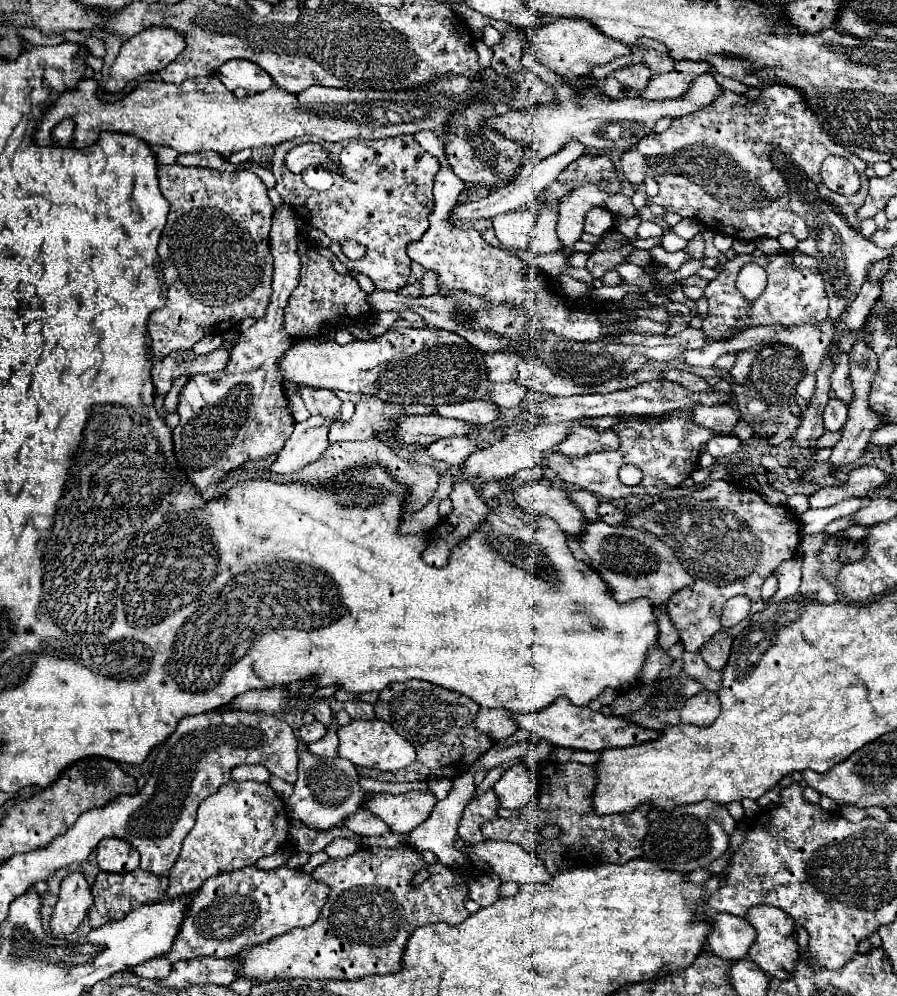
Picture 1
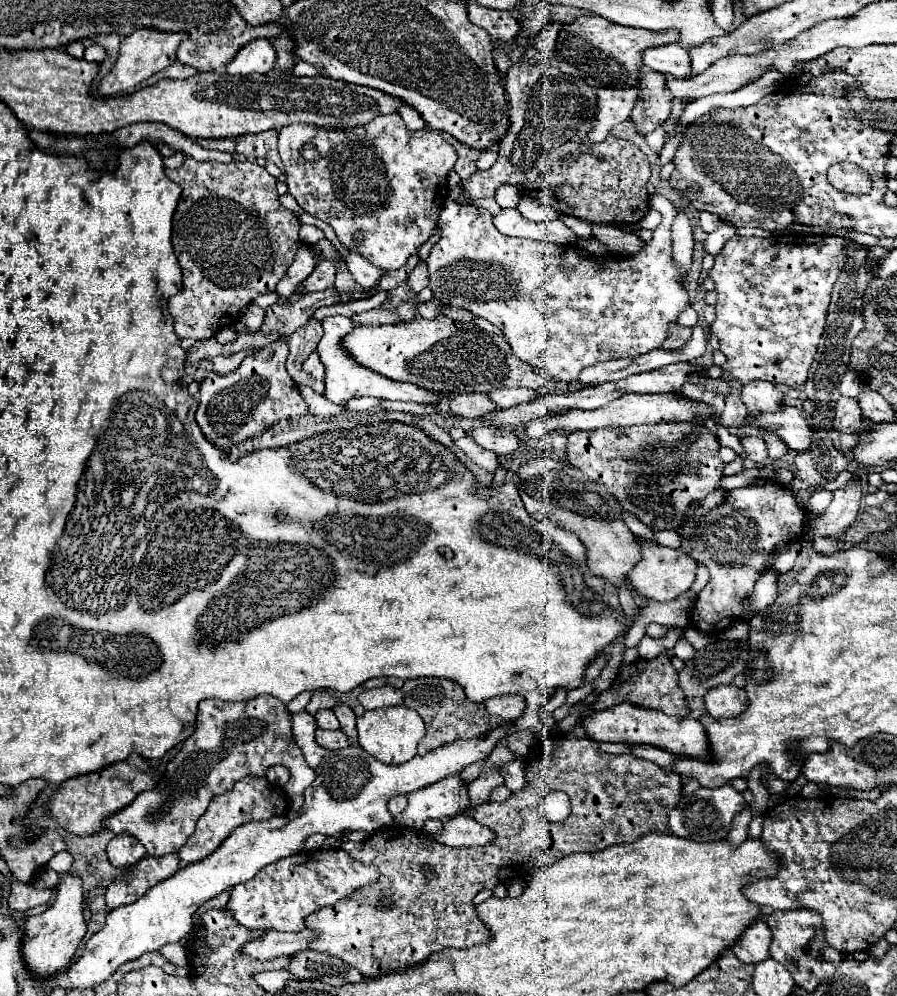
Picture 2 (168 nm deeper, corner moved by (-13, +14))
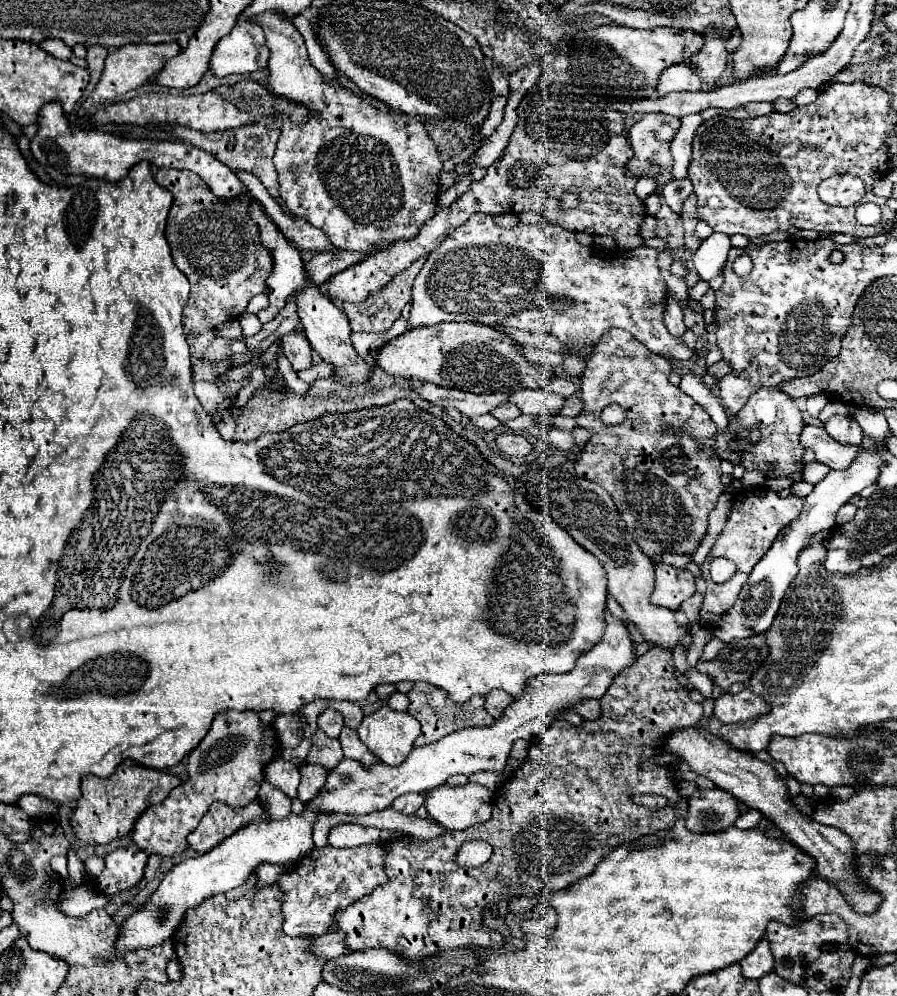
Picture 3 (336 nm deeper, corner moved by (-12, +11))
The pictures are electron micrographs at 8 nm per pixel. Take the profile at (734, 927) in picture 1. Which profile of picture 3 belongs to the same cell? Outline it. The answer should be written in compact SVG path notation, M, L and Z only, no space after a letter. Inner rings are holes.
M766 938L758 942L758 946L740 962L742 974L748 980L760 980L760 976L766 976L774 970L774 956L770 952L770 944Z

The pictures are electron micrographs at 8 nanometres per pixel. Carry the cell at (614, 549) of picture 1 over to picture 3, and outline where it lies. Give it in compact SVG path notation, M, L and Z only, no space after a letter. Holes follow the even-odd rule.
M666 564L656 566L656 588L650 596L650 602L654 606L676 610L694 592L696 592L694 576L688 570L676 570Z

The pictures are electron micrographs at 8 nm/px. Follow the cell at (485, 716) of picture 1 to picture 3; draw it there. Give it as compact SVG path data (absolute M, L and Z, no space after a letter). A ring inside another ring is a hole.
M492 690L488 696L486 696L486 710L492 714L492 718L500 718L504 708L512 704L512 696L504 690Z

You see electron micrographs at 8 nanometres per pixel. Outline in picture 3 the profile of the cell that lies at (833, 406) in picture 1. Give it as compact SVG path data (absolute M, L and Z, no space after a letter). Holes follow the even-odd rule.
M834 416L824 424L824 430L842 444L850 446L860 446L862 440L862 428L856 424L854 418L850 416Z

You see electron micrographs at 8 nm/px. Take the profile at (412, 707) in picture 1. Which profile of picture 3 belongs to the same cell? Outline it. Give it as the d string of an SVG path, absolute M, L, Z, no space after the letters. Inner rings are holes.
M416 682L414 688L410 690L408 698L410 698L408 714L414 716L416 720L420 720L420 726L422 726L422 734L414 742L416 748L432 744L436 740L440 740L442 736L448 736L448 734L452 734L452 732L456 732L460 728L490 726L494 722L494 718L484 708L484 698L482 696L472 696L468 702L458 704L458 702L452 702L444 690L432 686L432 684L426 684L426 682Z

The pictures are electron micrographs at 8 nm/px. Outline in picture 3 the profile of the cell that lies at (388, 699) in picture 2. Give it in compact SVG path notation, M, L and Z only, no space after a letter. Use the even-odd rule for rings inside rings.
M396 692L396 694L392 694L390 698L388 698L388 706L392 708L392 710L398 710L398 712L406 712L406 708L408 708L408 696L406 694L400 694L400 692Z

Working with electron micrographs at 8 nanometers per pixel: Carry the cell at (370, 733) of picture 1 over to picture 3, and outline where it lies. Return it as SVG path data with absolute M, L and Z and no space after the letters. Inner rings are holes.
M384 706L362 720L362 724L358 726L358 736L368 746L368 750L376 754L384 764L398 766L408 758L410 750L414 748L414 740L420 736L420 722L408 716L408 712L396 712Z

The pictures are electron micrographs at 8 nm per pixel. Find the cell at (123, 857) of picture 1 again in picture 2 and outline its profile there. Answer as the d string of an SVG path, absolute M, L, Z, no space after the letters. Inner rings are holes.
M113 837L107 845L107 857L115 867L127 867L145 857L145 847L137 837Z

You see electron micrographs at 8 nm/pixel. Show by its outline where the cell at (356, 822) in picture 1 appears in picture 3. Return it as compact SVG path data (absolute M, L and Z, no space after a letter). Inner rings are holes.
M404 794L400 798L396 798L396 802L392 802L392 808L400 814L414 814L420 806L424 804L424 794Z

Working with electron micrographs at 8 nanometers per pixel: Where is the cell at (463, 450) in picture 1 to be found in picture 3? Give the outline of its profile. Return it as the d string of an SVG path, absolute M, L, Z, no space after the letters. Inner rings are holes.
M504 432L496 438L496 446L502 454L506 454L508 458L526 458L534 446L520 434L512 434L512 432Z

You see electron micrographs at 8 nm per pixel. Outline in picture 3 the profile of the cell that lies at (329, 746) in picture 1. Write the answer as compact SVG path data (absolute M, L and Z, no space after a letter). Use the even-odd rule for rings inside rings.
M320 728L312 734L310 742L312 742L312 746L310 746L310 752L306 756L306 764L322 764L324 768L332 770L344 758L340 742L336 738L326 736Z

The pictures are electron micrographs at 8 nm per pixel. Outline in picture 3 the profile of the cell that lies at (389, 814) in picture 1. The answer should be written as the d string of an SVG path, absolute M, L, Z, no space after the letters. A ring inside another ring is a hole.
M468 782L466 786L456 786L456 788L444 784L440 788L434 788L426 796L424 806L428 808L428 814L438 824L444 824L444 828L448 828L448 830L466 830L470 826L488 822L488 818L492 816L492 808L494 808L494 794L488 788L472 784L472 782Z

